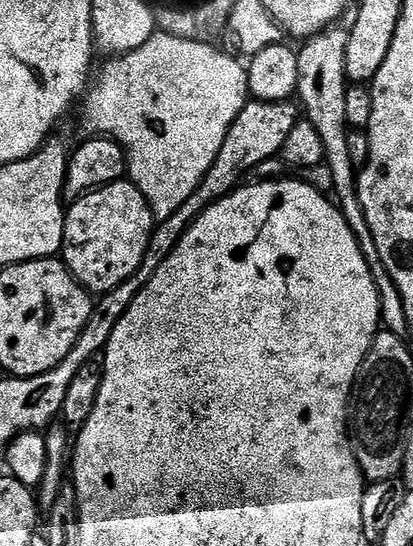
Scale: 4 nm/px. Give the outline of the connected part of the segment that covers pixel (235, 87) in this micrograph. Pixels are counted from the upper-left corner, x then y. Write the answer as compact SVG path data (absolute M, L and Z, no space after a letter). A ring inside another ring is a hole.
M157 32L142 47L113 56L84 101L89 134L110 137L123 147L128 162L127 180L142 191L157 222L174 215L194 195L214 159L218 159L234 119L238 119L242 107L250 100L247 68L233 54L216 47Z

